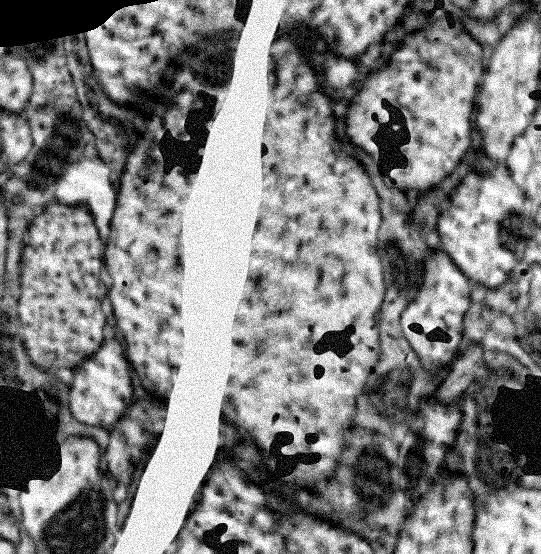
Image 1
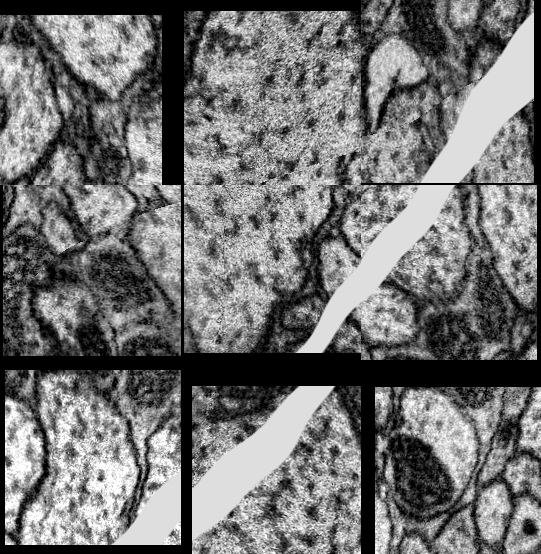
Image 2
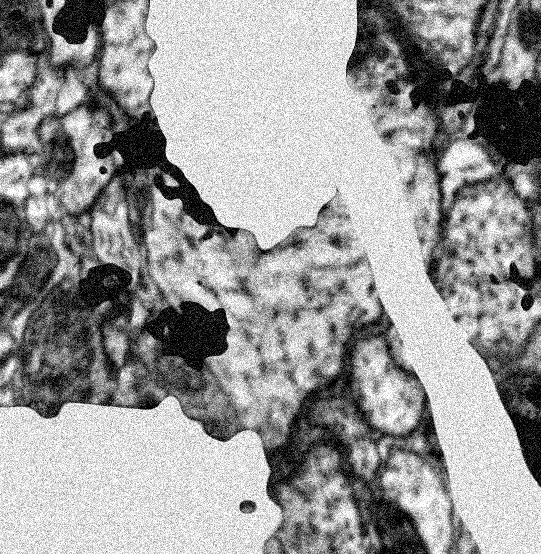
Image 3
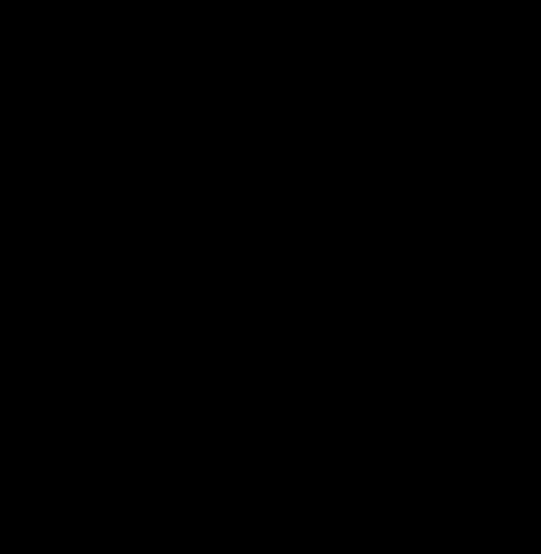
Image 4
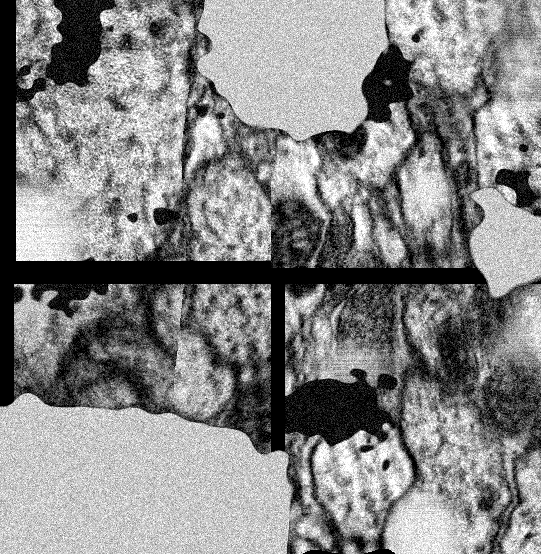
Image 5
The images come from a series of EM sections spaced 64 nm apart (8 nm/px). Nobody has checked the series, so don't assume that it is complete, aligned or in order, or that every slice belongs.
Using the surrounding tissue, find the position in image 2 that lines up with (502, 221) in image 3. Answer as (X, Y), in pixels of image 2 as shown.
(398, 150)

